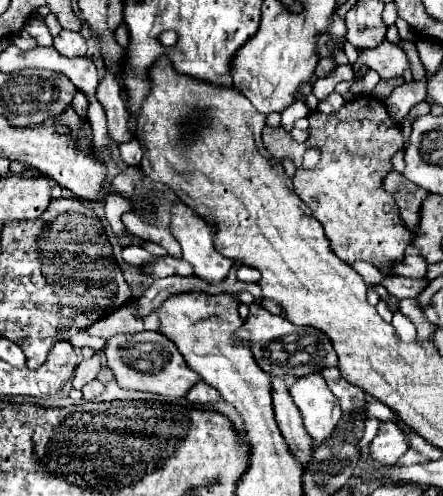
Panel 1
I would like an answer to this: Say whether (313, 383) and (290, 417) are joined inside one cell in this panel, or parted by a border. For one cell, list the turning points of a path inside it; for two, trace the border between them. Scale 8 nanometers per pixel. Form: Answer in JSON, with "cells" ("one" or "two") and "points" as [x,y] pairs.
{"cells":"two","points":[[289,389],[291,399],[302,415],[304,428],[314,441],[315,447]]}

